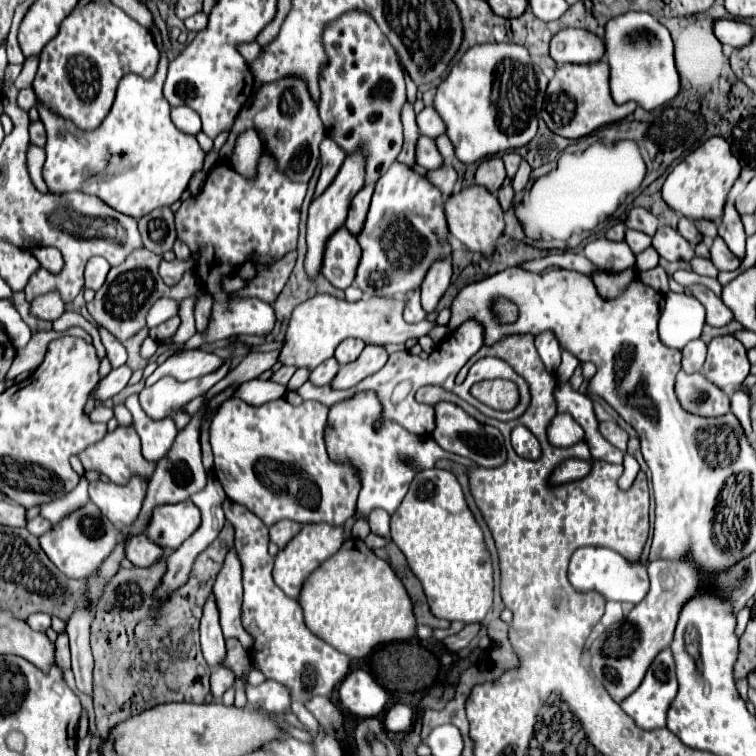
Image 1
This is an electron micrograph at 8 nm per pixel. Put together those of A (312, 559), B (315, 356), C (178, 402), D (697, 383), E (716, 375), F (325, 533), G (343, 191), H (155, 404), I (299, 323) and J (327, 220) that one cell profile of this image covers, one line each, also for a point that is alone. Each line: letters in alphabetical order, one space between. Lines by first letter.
A F
B I
C H
D
E
G J

